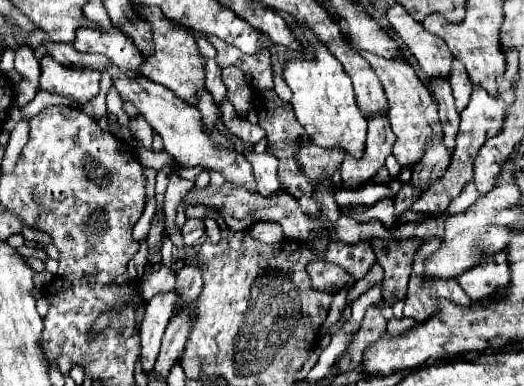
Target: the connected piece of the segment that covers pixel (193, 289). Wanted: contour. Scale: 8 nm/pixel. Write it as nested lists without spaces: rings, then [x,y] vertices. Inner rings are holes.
[[[186,264],[176,272],[176,290],[180,292],[180,302],[192,302],[202,290],[202,268],[198,264]]]

